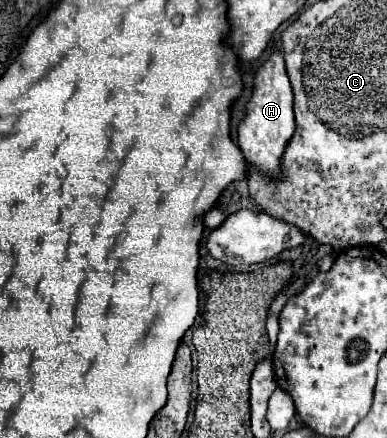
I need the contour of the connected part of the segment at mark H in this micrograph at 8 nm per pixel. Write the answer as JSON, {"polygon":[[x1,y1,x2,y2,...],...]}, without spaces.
{"polygon":[[274,51,262,67,258,67,254,75,254,87,250,101,246,103,244,119,238,125,238,147,242,149,248,163,256,165,264,175,278,175,280,157,292,137,294,125,294,111,292,111,292,85,286,73,286,65,282,51]]}

